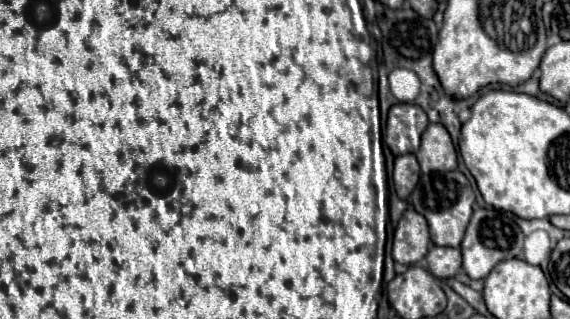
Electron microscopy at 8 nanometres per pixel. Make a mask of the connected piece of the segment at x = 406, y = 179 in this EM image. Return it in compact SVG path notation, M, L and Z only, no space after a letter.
M414 154L398 156L394 162L394 186L398 198L406 200L414 190L414 186L418 184L418 178L420 178L420 166L416 162L416 156Z

